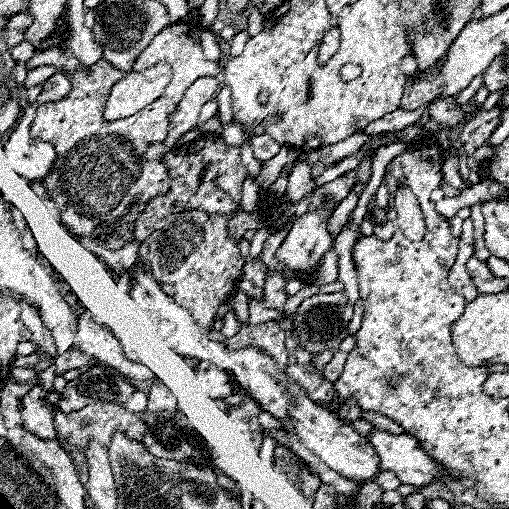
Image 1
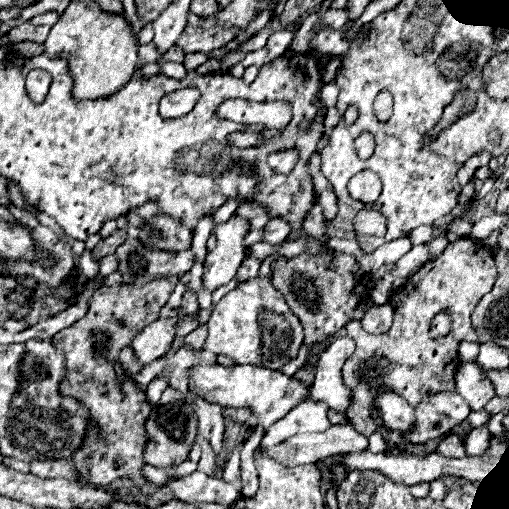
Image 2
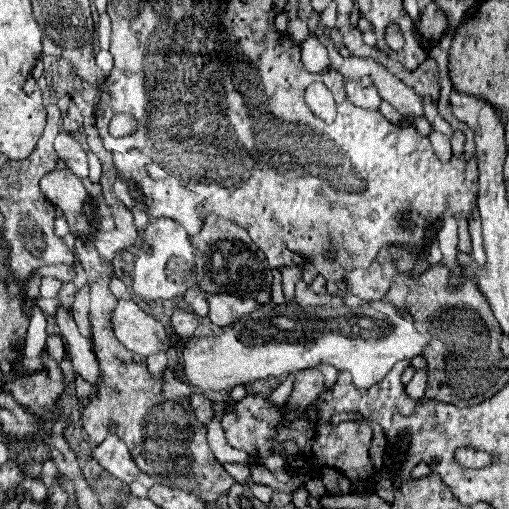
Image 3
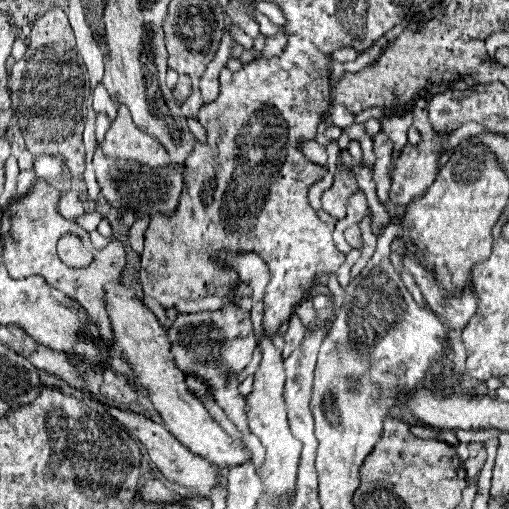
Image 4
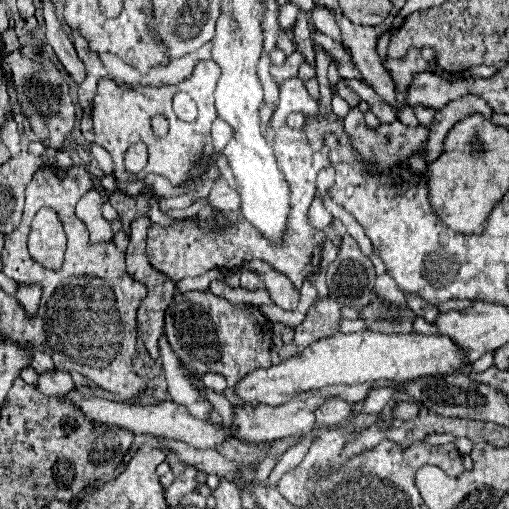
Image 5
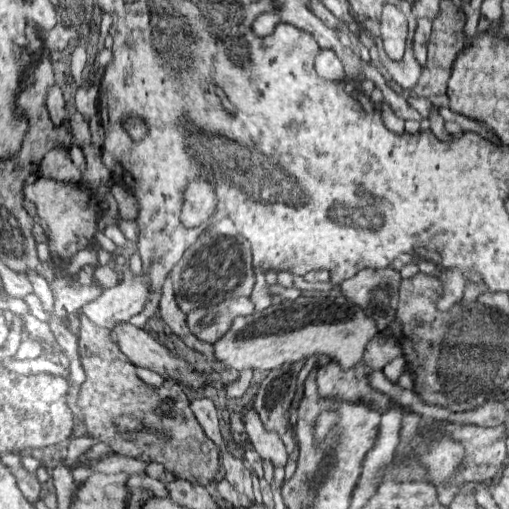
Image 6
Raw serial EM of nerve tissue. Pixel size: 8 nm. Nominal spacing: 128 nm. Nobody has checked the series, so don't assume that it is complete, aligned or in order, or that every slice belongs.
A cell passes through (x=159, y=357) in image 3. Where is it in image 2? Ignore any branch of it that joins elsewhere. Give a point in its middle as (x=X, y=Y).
(x=306, y=417)

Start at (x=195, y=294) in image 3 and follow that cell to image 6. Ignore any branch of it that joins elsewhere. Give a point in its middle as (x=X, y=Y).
(x=171, y=314)

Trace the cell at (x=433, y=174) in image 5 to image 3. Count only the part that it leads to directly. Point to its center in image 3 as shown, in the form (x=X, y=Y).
(x=488, y=51)

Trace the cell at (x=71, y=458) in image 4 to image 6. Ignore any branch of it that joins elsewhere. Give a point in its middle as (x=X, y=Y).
(x=28, y=411)

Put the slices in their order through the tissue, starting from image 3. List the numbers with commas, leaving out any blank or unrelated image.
3, 6, 2, 1, 5, 4

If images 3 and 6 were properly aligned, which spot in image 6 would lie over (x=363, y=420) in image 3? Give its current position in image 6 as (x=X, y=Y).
(x=341, y=410)

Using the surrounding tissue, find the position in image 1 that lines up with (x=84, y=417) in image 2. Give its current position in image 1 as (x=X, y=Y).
(x=154, y=466)

